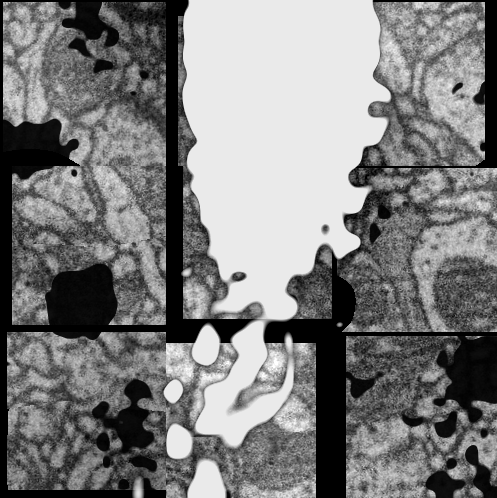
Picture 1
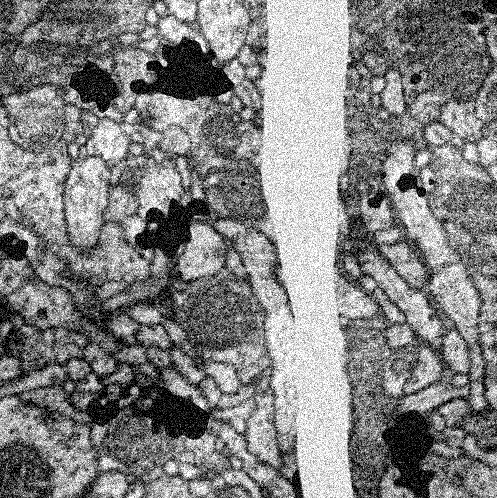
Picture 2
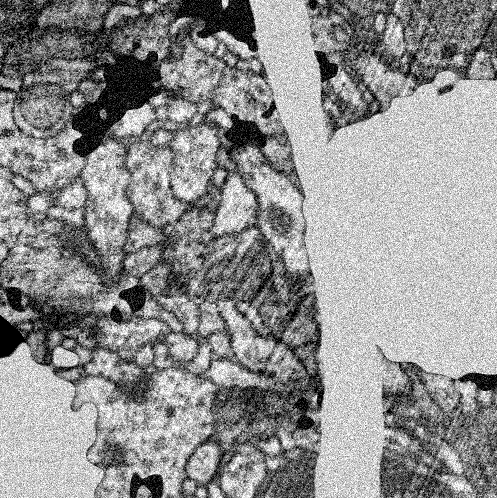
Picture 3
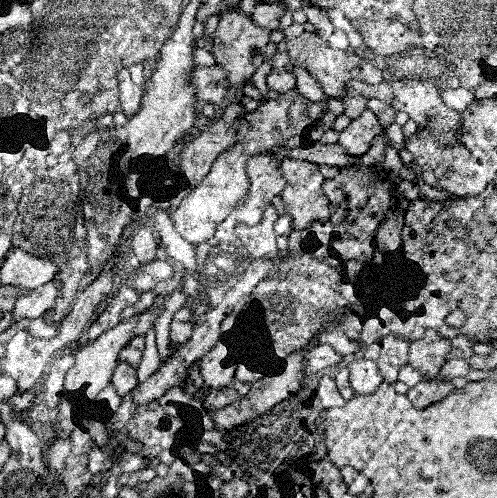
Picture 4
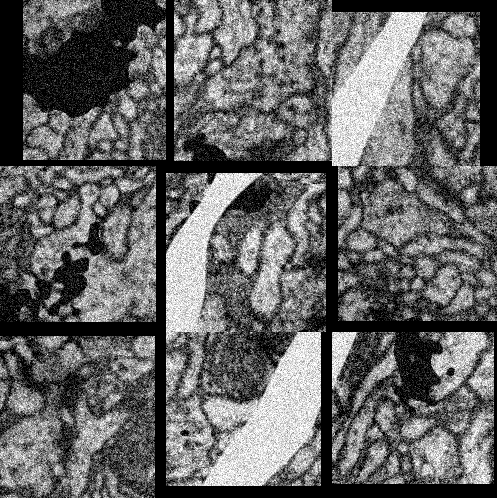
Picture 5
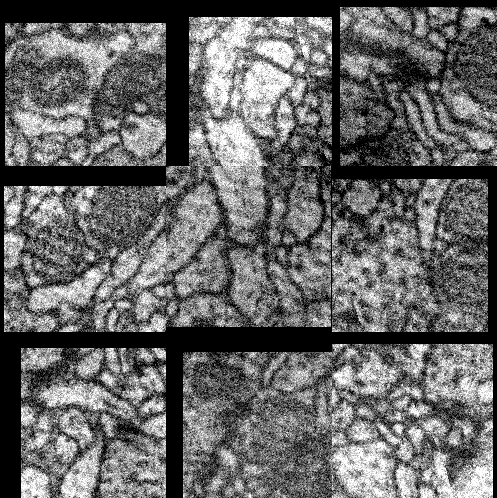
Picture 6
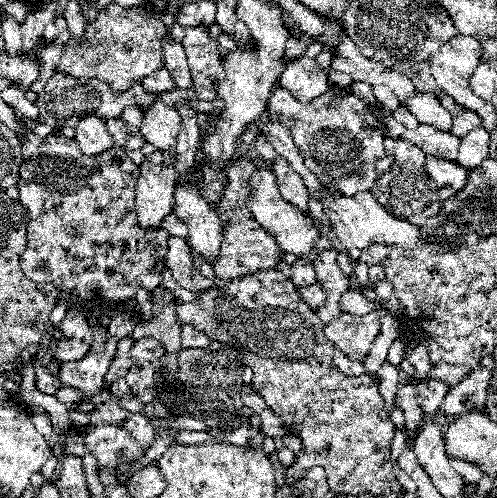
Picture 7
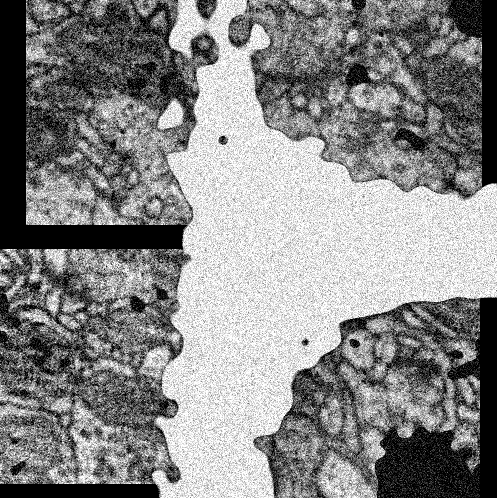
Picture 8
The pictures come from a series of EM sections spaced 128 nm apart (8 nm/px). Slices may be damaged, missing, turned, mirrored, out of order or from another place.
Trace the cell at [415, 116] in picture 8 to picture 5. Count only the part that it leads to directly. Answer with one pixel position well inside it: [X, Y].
[46, 205]

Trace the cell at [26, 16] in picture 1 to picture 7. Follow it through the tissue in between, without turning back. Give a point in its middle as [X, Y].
[47, 383]

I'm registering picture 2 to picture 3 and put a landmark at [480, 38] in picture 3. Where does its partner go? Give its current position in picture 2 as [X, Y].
[473, 102]

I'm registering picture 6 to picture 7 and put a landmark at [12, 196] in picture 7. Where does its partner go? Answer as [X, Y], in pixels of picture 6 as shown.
[449, 249]

